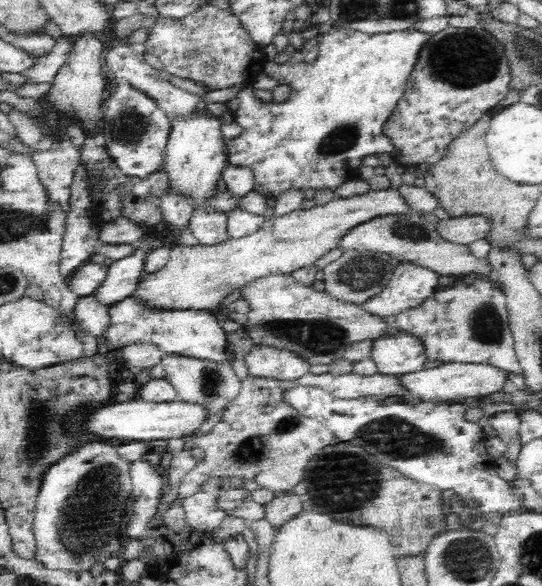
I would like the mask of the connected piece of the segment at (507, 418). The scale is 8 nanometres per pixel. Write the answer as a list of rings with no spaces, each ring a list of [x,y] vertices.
[[[514,411],[496,412],[489,416],[490,426],[496,429],[497,436],[507,444],[503,456],[517,467],[517,459],[522,444],[519,442],[521,418]]]

